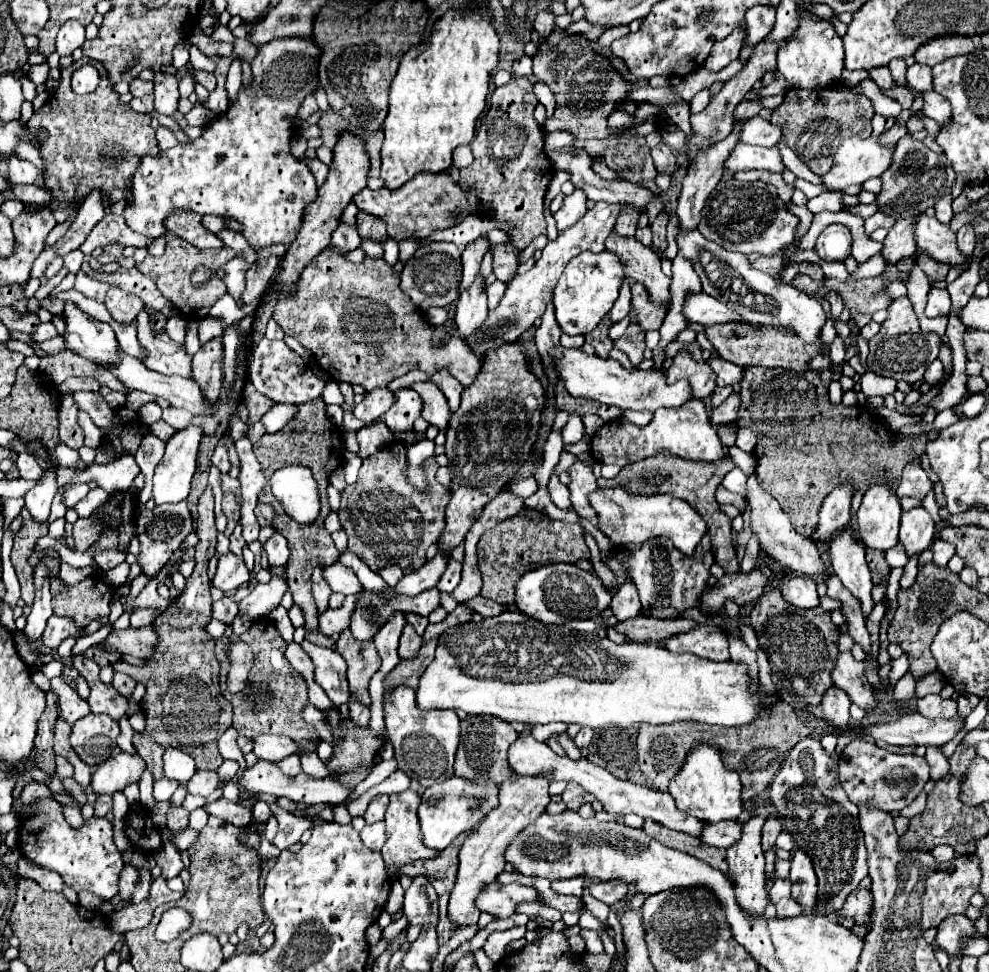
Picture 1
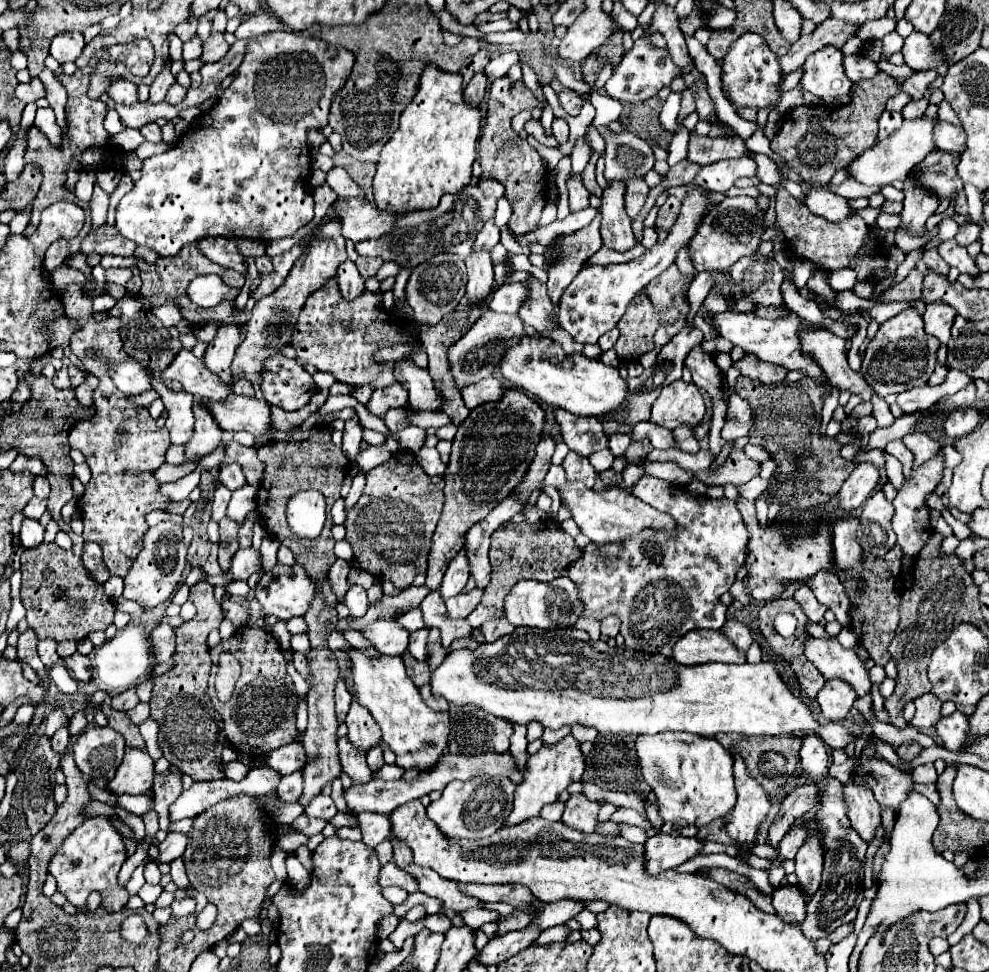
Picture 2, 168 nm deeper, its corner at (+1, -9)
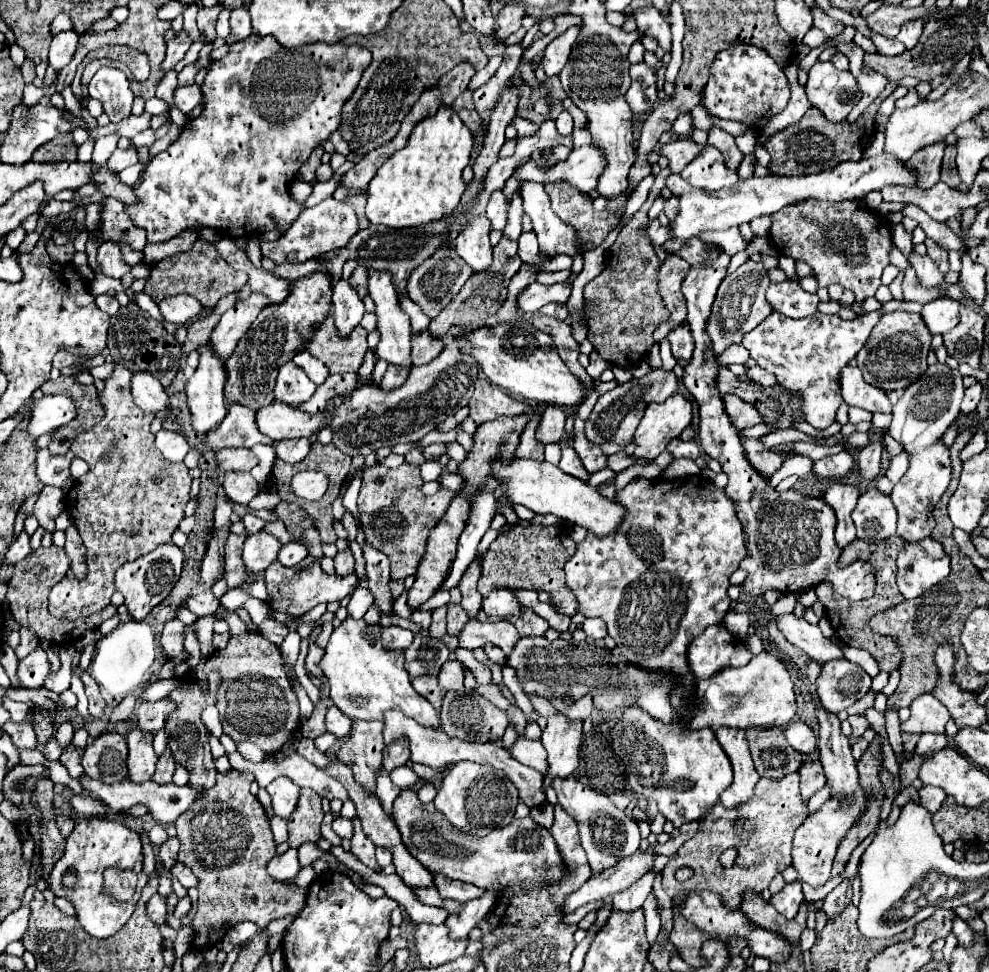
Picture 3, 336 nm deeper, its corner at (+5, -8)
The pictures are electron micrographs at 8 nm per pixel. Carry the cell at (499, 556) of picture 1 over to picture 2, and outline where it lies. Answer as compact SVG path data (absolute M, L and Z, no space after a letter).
M539 520L535 524L521 522L521 524L503 524L495 534L491 536L491 550L489 550L489 560L491 560L491 582L483 590L481 604L483 606L493 606L497 610L503 608L503 598L507 596L507 590L515 586L515 582L523 578L539 578L541 580L553 580L561 576L561 572L571 566L571 562L577 562L581 556L581 550L575 546L573 538L561 528L559 522L555 520Z

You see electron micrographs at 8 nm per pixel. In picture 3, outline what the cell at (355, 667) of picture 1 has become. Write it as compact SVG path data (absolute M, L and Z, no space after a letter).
M353 721L349 741L339 749L337 759L351 767L353 777L363 789L375 795L375 779L383 767L383 723L379 721Z

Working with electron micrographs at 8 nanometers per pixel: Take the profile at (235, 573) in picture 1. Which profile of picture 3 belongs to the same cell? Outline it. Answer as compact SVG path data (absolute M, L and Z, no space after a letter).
M259 531L255 535L249 535L243 547L243 561L247 565L247 571L263 573L263 569L267 569L267 565L271 565L277 559L281 547L283 543L271 533Z

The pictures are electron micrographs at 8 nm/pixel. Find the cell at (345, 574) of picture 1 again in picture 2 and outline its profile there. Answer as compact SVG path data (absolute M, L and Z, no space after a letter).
M353 584L345 594L345 606L351 616L363 616L367 612L367 590L359 584Z

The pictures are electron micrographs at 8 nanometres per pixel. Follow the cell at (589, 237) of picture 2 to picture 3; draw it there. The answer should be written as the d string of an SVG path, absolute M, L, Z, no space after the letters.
M521 181L519 193L523 197L525 213L533 221L533 231L539 239L539 249L551 257L559 253L567 253L573 257L577 251L577 233L569 225L565 225L557 215L551 211L549 195L545 193L543 185L535 185L533 181Z

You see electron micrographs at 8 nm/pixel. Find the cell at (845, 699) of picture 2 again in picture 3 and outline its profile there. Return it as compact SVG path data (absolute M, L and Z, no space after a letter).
M839 659L823 665L815 685L821 705L831 713L839 713L871 689L871 677L859 665Z

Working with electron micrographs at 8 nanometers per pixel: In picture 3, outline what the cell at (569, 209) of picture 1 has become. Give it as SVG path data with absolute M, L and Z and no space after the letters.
M595 143L575 147L569 157L551 169L539 169L535 161L529 161L511 176L502 191L507 202L511 204L514 193L518 190L519 181L537 181L537 183L571 183L583 193L591 193L595 189L595 181L599 181L599 173L603 173L603 149L597 149Z

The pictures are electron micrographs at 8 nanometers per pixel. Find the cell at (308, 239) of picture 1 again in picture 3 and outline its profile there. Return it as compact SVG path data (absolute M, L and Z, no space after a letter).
M315 273L291 283L291 295L281 305L267 305L247 335L241 337L233 355L227 359L229 379L225 385L225 397L231 401L239 401L239 405L247 405L257 411L263 405L273 405L273 389L275 377L279 373L279 365L285 365L293 359L293 353L299 353L311 341L311 333L323 325L331 311L331 279L327 273Z

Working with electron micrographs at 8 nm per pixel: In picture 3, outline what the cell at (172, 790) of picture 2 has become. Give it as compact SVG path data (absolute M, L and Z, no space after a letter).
M165 749L165 753L159 757L157 761L157 771L153 775L153 781L165 785L165 783L171 783L171 777L173 777L173 769L175 769L175 759L171 757L171 749Z

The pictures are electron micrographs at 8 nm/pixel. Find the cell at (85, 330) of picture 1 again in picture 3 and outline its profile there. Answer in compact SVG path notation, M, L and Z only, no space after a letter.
M135 373L131 379L131 391L135 403L147 413L171 409L169 395L163 391L163 385L151 373Z

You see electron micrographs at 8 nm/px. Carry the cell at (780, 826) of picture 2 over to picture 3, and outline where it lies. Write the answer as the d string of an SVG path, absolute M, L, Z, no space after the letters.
M819 759L805 761L803 767L799 769L799 775L801 775L801 795L805 799L809 799L817 789L821 789L827 783L823 765L819 765Z

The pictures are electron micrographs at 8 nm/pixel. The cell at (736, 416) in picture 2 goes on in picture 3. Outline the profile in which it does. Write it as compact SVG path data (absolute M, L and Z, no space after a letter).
M727 393L727 395L723 395L723 403L725 403L727 415L731 417L731 423L737 427L737 431L763 423L763 415L751 403L743 401L741 397Z

